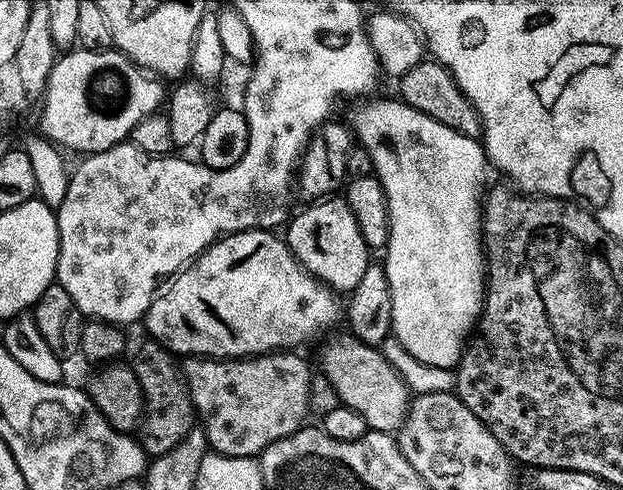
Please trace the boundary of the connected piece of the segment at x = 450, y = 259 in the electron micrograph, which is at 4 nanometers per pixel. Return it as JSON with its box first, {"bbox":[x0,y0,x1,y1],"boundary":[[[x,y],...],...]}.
{"bbox":[344,97,488,368],"boundary":[[[366,97],[358,103],[350,112],[344,116],[353,138],[360,142],[361,150],[365,151],[370,159],[370,166],[376,176],[378,184],[382,187],[382,193],[386,198],[386,209],[390,218],[390,236],[386,239],[384,254],[384,268],[386,270],[388,289],[391,291],[391,325],[392,335],[398,339],[400,345],[420,362],[428,366],[457,368],[458,360],[461,359],[463,350],[468,342],[468,336],[475,330],[478,316],[482,314],[482,300],[484,298],[484,284],[486,281],[486,268],[484,266],[484,248],[482,246],[482,233],[480,230],[480,191],[478,195],[478,183],[486,179],[488,172],[488,160],[486,148],[473,135],[456,133],[456,129],[448,129],[440,125],[432,117],[412,109],[408,104],[403,103],[401,98],[374,99]]]}

